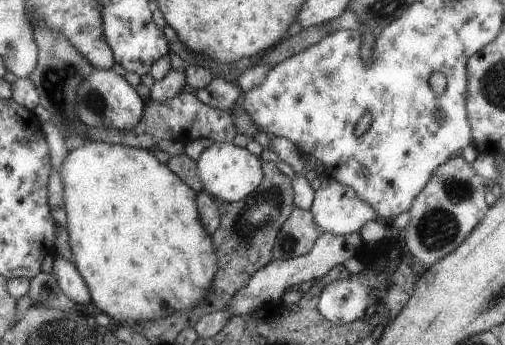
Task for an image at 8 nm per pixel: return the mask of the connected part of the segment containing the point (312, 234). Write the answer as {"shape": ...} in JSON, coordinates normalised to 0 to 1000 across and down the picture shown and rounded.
{"shape":[[[578,603],[554,655],[539,719],[539,754],[572,754],[608,736],[628,696],[630,670],[612,609]]]}

